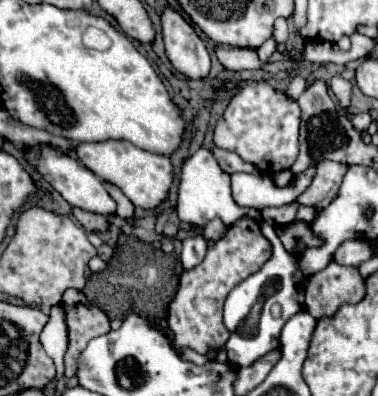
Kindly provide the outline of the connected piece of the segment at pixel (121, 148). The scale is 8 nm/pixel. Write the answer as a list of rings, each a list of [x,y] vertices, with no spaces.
[[[103,140],[103,142],[79,142],[73,146],[79,162],[87,166],[101,180],[115,184],[121,192],[139,208],[155,208],[159,206],[173,182],[173,166],[169,156],[153,154],[133,146],[127,140]]]

